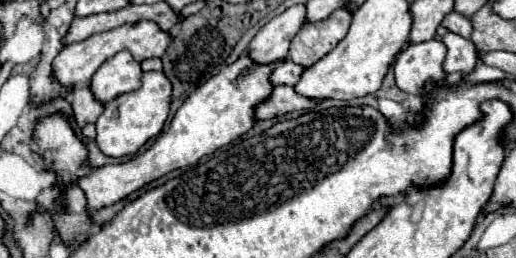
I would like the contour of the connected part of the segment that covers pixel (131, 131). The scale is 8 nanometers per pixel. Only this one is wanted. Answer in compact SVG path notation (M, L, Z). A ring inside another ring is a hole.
M149 71L141 77L141 87L133 93L119 95L105 105L105 111L97 119L97 147L107 157L135 155L151 137L157 137L167 121L171 103L171 83L161 71Z

